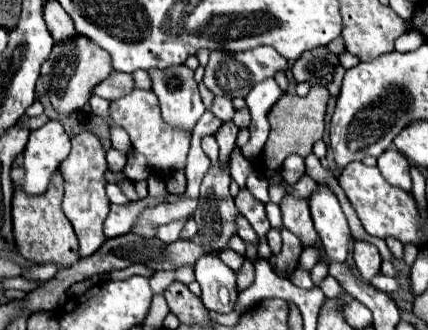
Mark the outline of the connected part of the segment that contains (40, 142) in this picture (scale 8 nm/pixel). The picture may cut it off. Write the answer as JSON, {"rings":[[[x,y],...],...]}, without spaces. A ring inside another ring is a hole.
{"rings":[[[49,121],[41,129],[31,131],[29,149],[23,153],[25,179],[19,185],[27,195],[41,195],[49,187],[51,175],[59,169],[71,151],[69,135],[59,121]]]}

